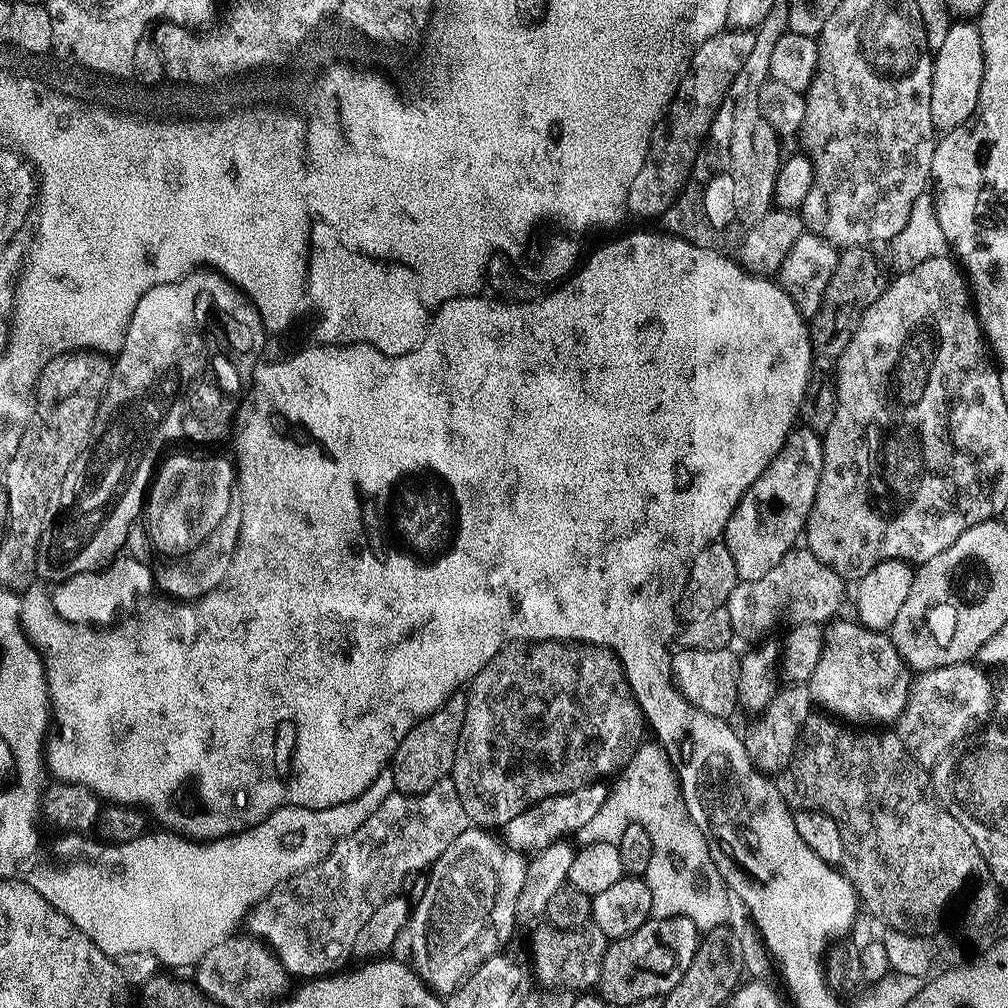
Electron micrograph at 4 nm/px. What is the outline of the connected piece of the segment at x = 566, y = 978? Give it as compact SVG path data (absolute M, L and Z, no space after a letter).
M541 923L541 928L533 927L531 975L541 989L567 988L569 990L588 990L595 987L600 978L600 960L604 956L606 937L601 932L567 932L552 924Z

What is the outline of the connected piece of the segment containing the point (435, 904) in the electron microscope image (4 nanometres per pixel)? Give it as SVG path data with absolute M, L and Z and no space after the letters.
M470 826L465 832L458 834L458 838L454 838L454 842L450 842L450 846L446 846L446 850L436 859L436 863L431 865L430 875L428 876L428 885L426 886L426 892L423 894L422 900L418 901L411 909L407 926L398 934L396 941L392 946L391 955L395 957L396 960L406 964L412 972L420 977L420 980L425 987L437 994L447 994L455 990L455 988L464 981L464 977L467 976L469 972L473 972L479 964L486 962L494 955L497 949L499 949L496 948L499 944L507 942L508 935L511 934L512 928L515 929L517 927L516 906L518 894L522 892L526 860L523 855L509 850L498 840L496 842L492 836L493 833L485 830L483 827Z

